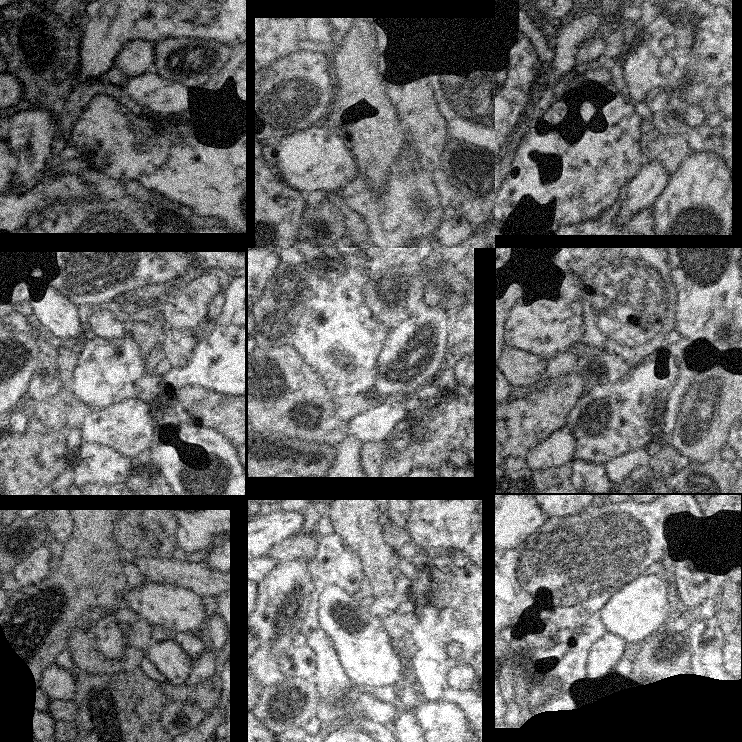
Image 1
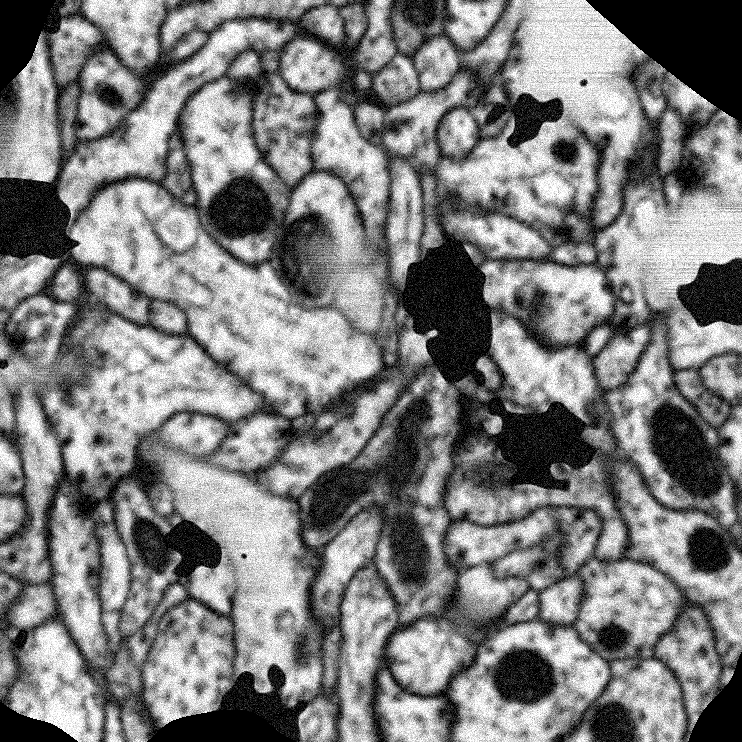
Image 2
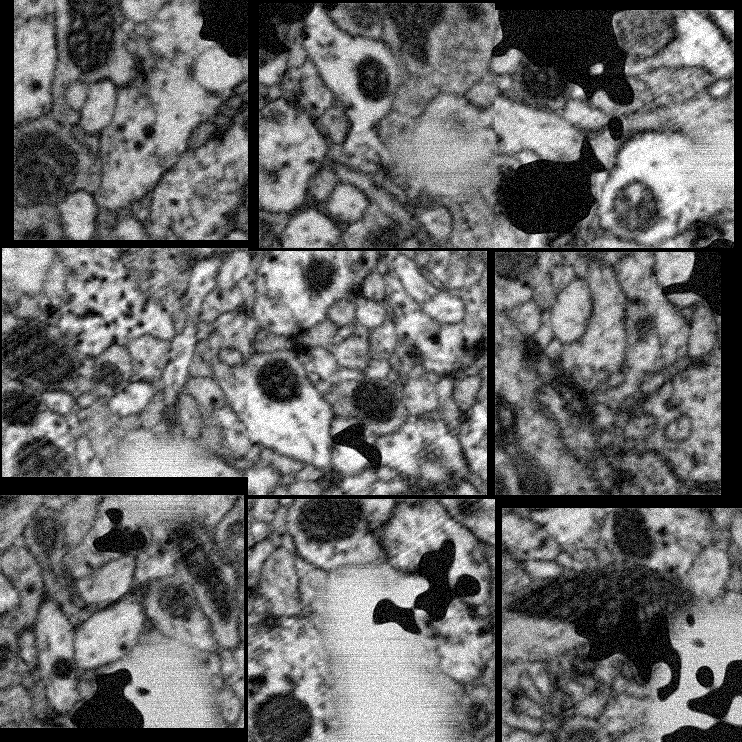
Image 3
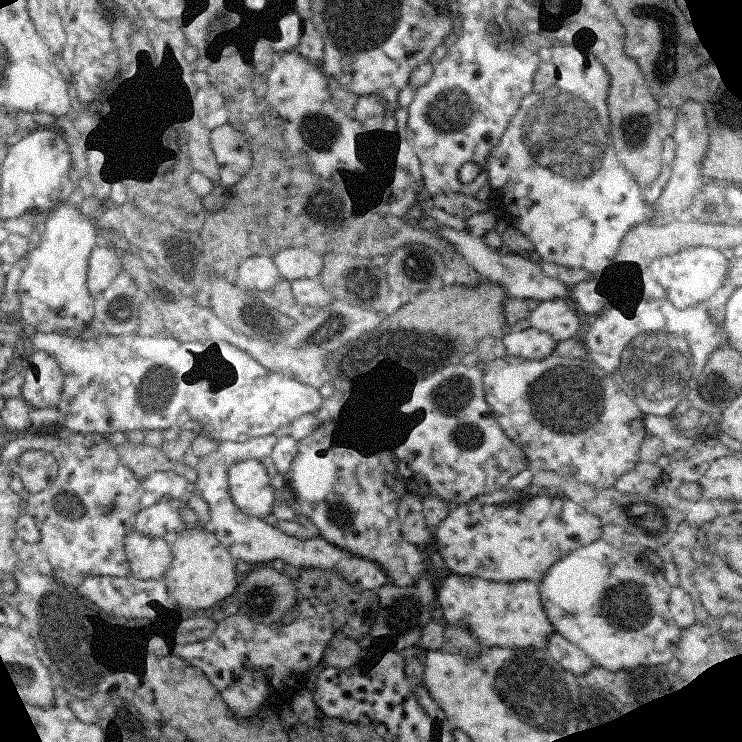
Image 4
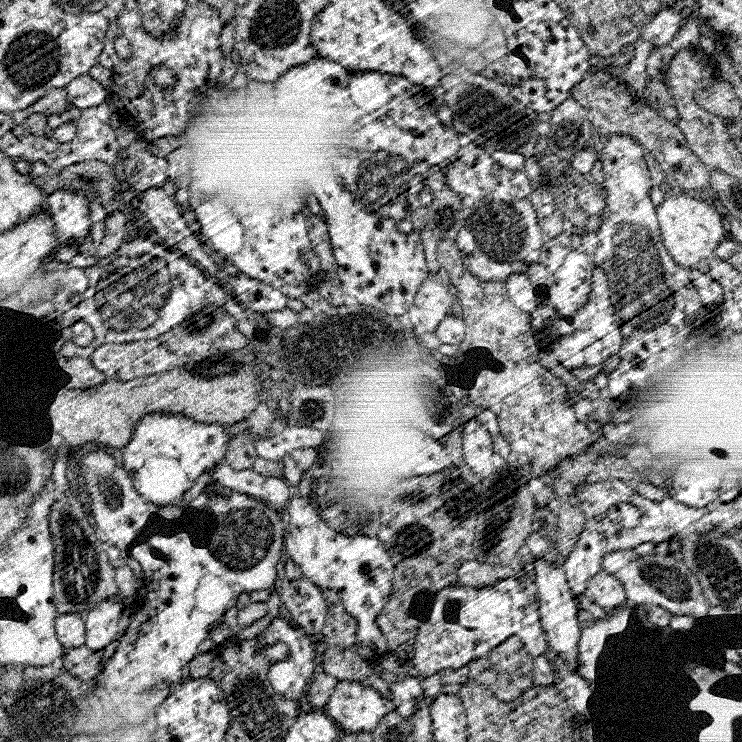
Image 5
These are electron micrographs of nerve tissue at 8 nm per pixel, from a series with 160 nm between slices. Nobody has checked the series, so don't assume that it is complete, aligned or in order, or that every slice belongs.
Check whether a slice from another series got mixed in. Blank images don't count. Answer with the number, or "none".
2

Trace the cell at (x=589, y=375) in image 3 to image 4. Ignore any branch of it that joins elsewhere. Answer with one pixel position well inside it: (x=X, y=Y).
(x=248, y=538)

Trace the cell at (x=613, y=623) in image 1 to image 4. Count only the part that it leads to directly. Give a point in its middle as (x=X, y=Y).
(x=202, y=573)

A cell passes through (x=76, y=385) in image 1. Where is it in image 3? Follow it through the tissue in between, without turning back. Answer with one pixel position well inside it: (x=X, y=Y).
(x=347, y=203)

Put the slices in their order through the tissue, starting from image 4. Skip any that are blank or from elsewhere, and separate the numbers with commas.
4, 3, 5, 1

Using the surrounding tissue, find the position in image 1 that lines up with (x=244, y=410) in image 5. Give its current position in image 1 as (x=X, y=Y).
(x=385, y=223)

